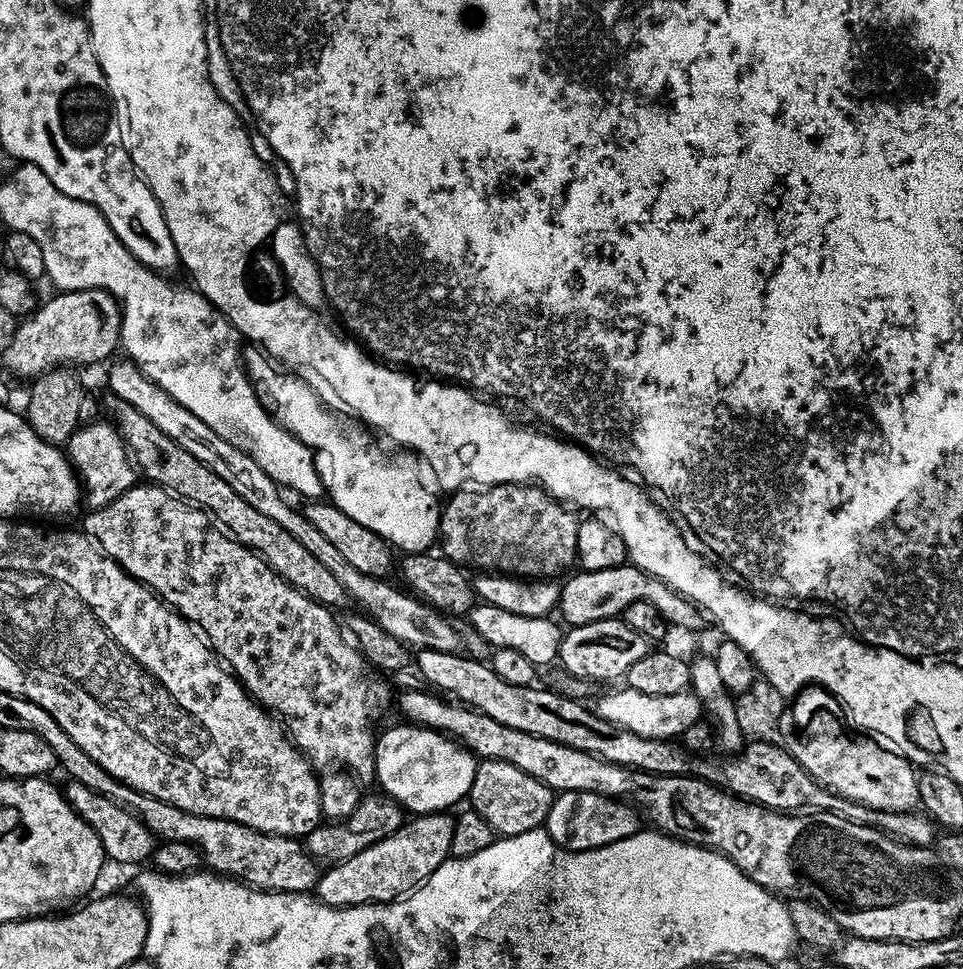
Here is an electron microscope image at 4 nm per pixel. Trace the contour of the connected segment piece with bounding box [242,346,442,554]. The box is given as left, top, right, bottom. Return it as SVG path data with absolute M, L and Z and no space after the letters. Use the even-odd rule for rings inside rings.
M245 347L242 359L248 379L273 420L312 449L331 504L354 518L354 522L374 530L393 549L401 548L401 553L428 552L431 544L437 543L442 504L436 501L434 493L420 485L414 469L407 468L400 460L384 460L383 450L372 441L373 433L356 422L343 424L306 381L284 372L268 372L269 357L259 347Z

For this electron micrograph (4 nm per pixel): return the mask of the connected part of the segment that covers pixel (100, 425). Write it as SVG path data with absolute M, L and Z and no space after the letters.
M92 420L81 425L65 443L64 450L72 467L77 471L84 500L89 509L101 508L133 487L138 480L135 465L127 455L123 440L117 430L106 420Z

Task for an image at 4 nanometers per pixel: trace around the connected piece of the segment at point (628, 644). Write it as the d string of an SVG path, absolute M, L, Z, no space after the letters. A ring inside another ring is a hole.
M623 618L590 622L588 625L569 627L560 637L558 664L569 676L583 680L616 680L627 677L630 666L638 658L646 658L650 651L650 641L631 628Z

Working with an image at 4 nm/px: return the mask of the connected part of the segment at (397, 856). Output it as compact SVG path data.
M447 811L416 814L394 834L366 846L354 858L325 867L316 883L314 895L324 904L349 908L359 904L386 904L418 888L442 862L449 859L454 838L454 819Z

